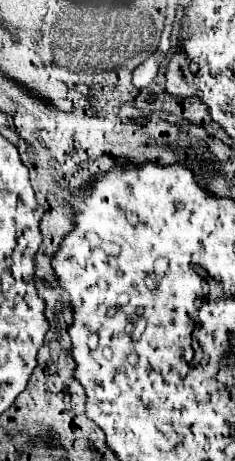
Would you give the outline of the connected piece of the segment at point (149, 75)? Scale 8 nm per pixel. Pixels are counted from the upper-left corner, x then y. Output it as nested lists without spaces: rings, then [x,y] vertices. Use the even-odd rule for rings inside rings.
[[[146,60],[144,64],[140,64],[140,66],[134,70],[132,84],[134,84],[136,88],[144,88],[144,86],[148,86],[156,76],[158,76],[158,60]]]

